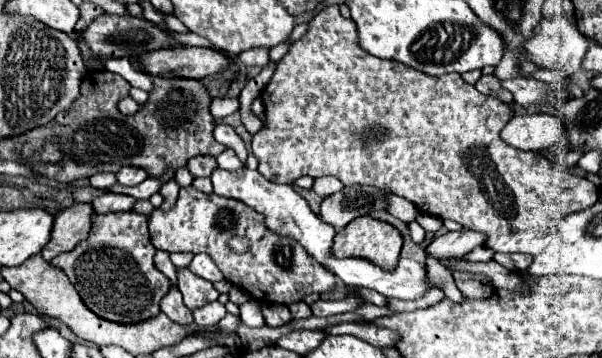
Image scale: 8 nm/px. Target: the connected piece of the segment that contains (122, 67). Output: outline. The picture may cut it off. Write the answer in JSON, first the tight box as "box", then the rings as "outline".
{"box":[104,58,136,80],"outline":[[[110,58],[110,60],[104,62],[104,68],[110,70],[110,72],[116,72],[116,74],[122,74],[126,80],[132,80],[132,78],[136,76],[136,74],[134,74],[134,68],[130,66],[130,60],[120,60],[120,58],[118,58],[118,60],[116,60],[116,58],[112,60],[112,58]]]}

